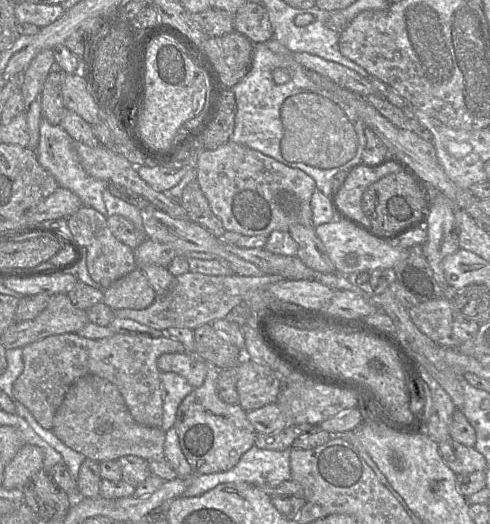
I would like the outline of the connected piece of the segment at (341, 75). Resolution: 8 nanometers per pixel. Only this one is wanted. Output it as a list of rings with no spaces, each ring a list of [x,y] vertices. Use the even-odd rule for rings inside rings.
[[[295,52],[295,60],[307,70],[313,70],[334,81],[339,86],[351,90],[363,97],[370,94],[381,95],[367,78],[333,61],[306,52]]]

